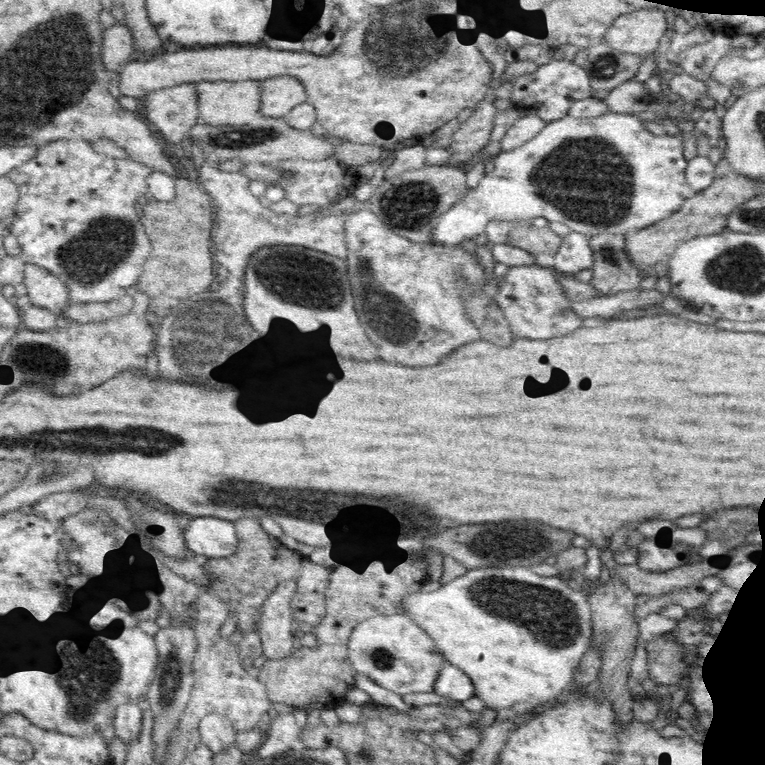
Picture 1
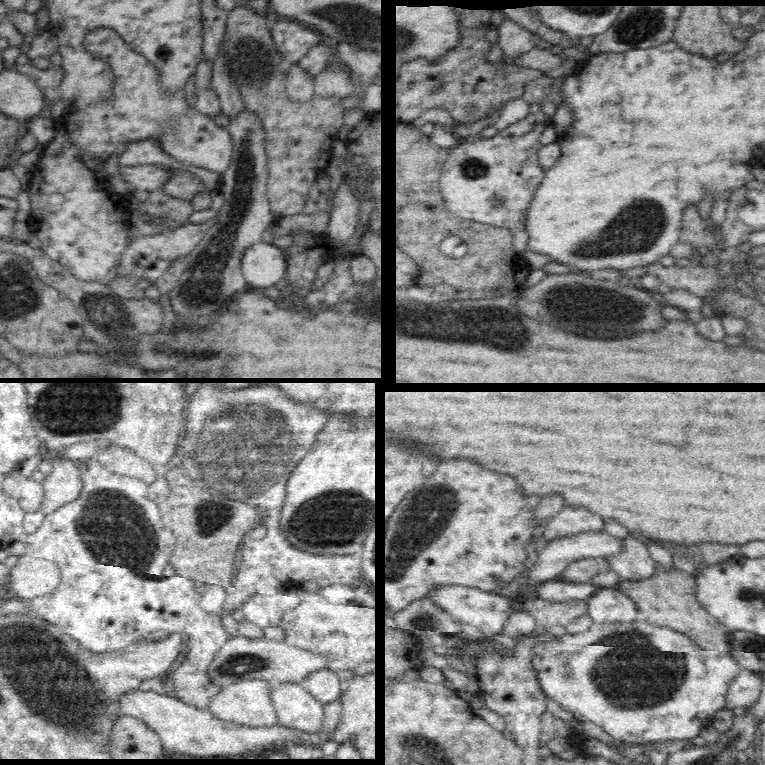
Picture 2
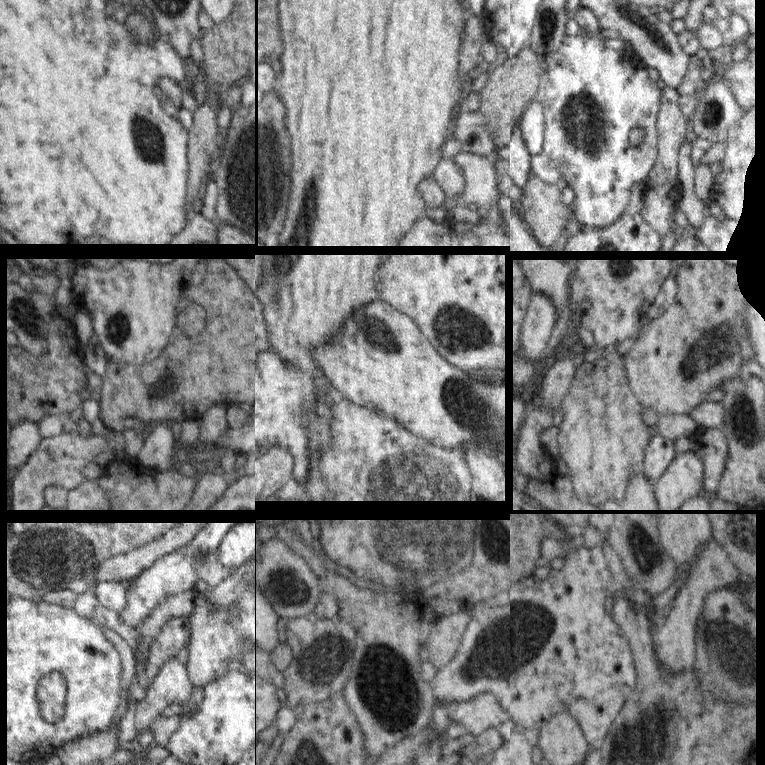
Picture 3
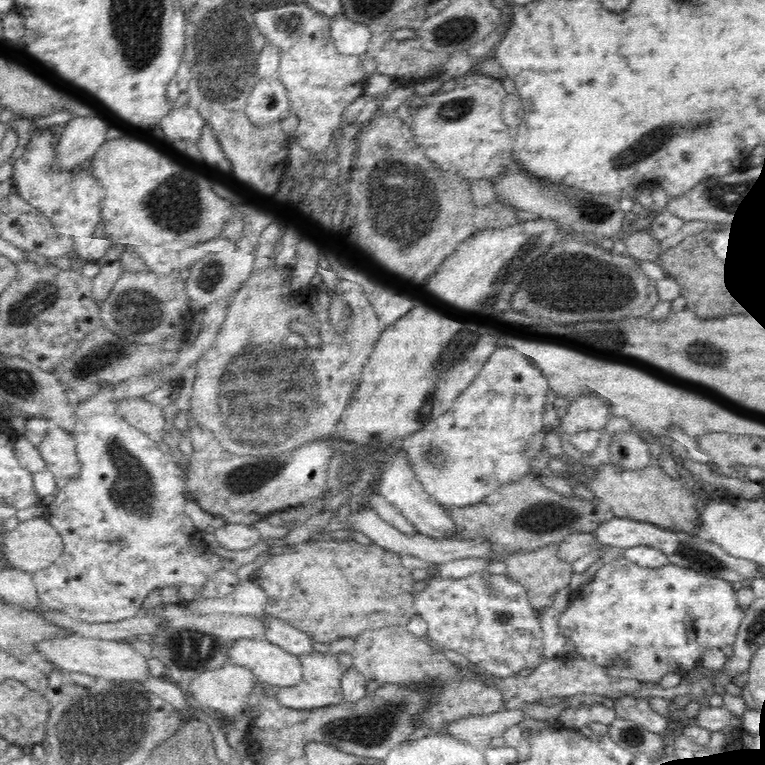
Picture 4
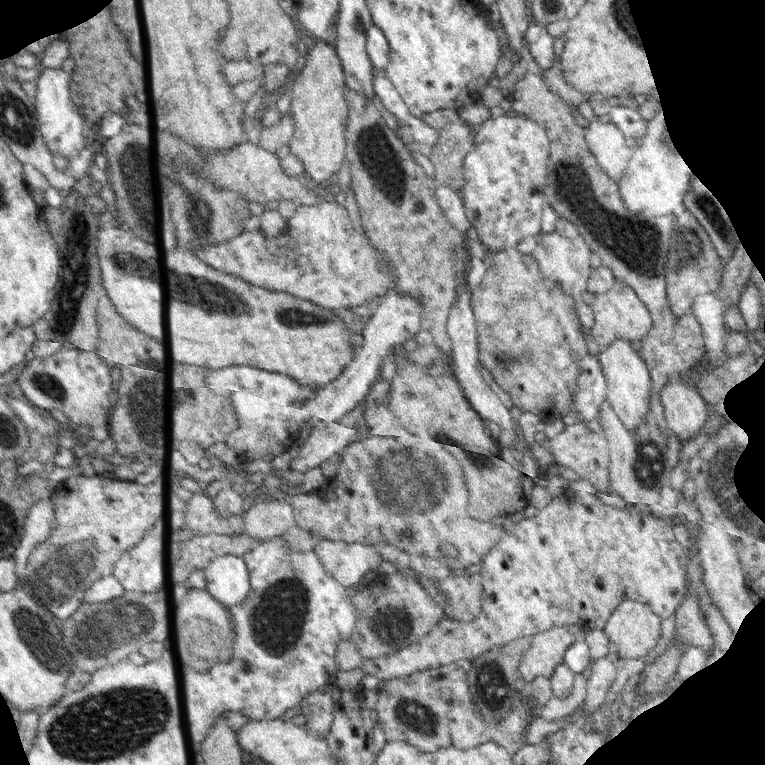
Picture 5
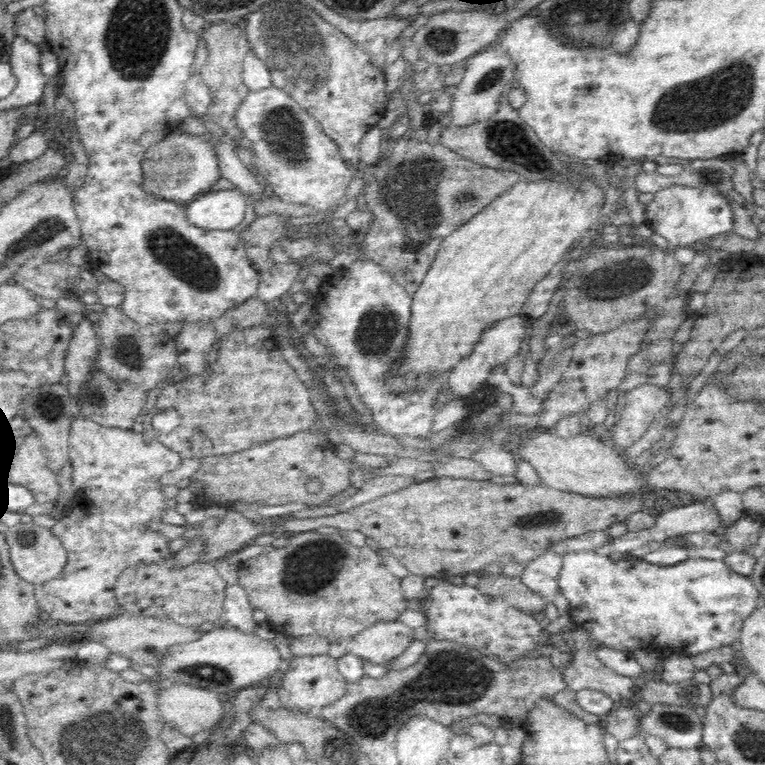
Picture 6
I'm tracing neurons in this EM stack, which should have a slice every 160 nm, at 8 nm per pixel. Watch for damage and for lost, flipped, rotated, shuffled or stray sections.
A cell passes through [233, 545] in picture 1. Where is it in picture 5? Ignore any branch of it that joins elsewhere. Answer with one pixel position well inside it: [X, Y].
[226, 577]

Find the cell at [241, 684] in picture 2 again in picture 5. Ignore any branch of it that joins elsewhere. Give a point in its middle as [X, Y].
[686, 411]

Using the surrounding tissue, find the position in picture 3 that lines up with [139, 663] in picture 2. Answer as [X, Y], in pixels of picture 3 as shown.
[642, 629]

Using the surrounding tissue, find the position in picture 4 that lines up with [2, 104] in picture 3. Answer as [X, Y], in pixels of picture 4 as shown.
[658, 19]

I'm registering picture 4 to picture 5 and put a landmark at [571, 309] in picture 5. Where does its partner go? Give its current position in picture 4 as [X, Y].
[339, 634]

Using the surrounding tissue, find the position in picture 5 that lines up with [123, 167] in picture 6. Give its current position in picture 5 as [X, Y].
[221, 687]

